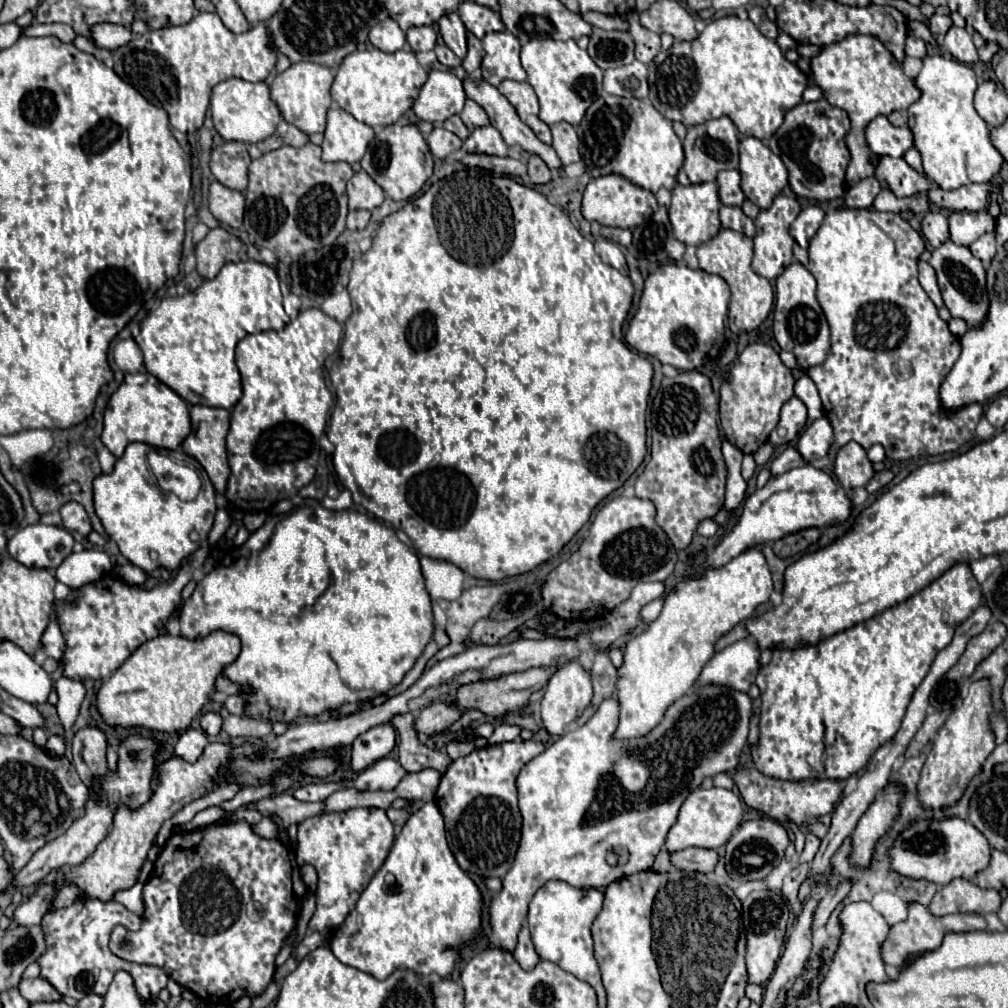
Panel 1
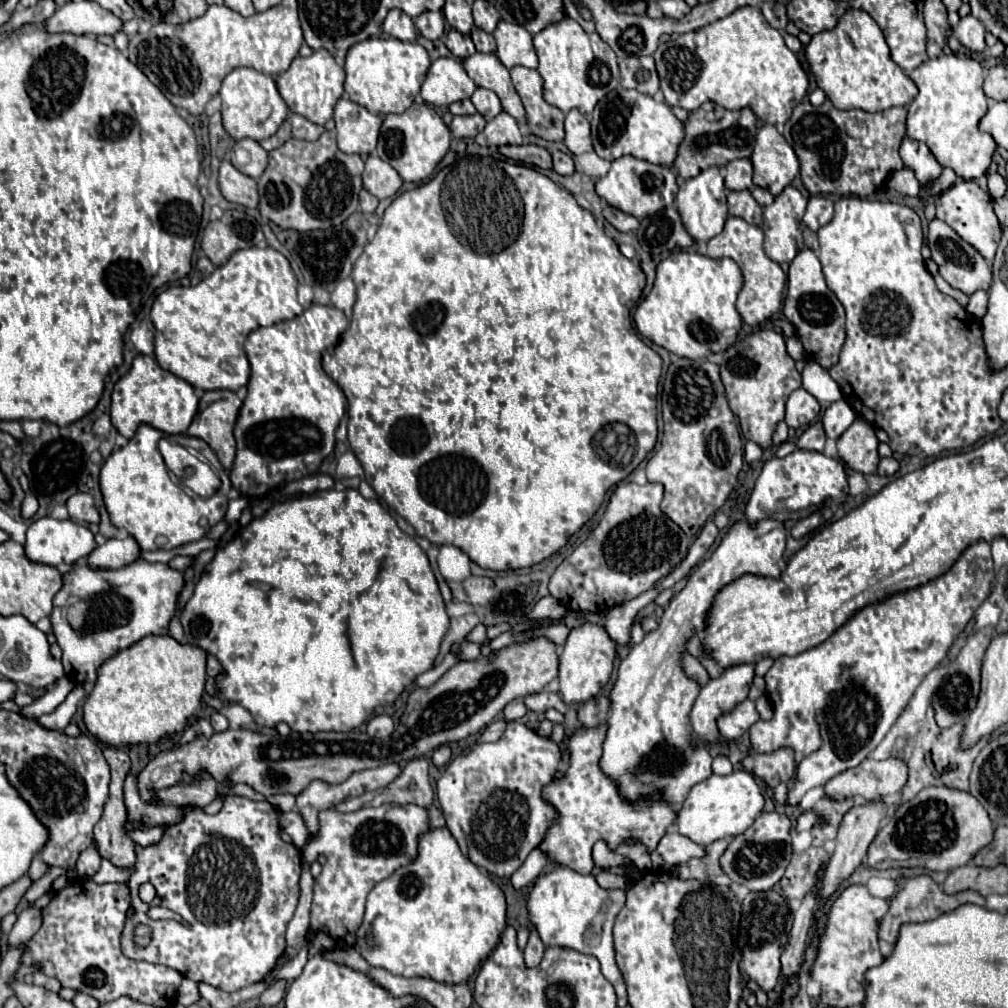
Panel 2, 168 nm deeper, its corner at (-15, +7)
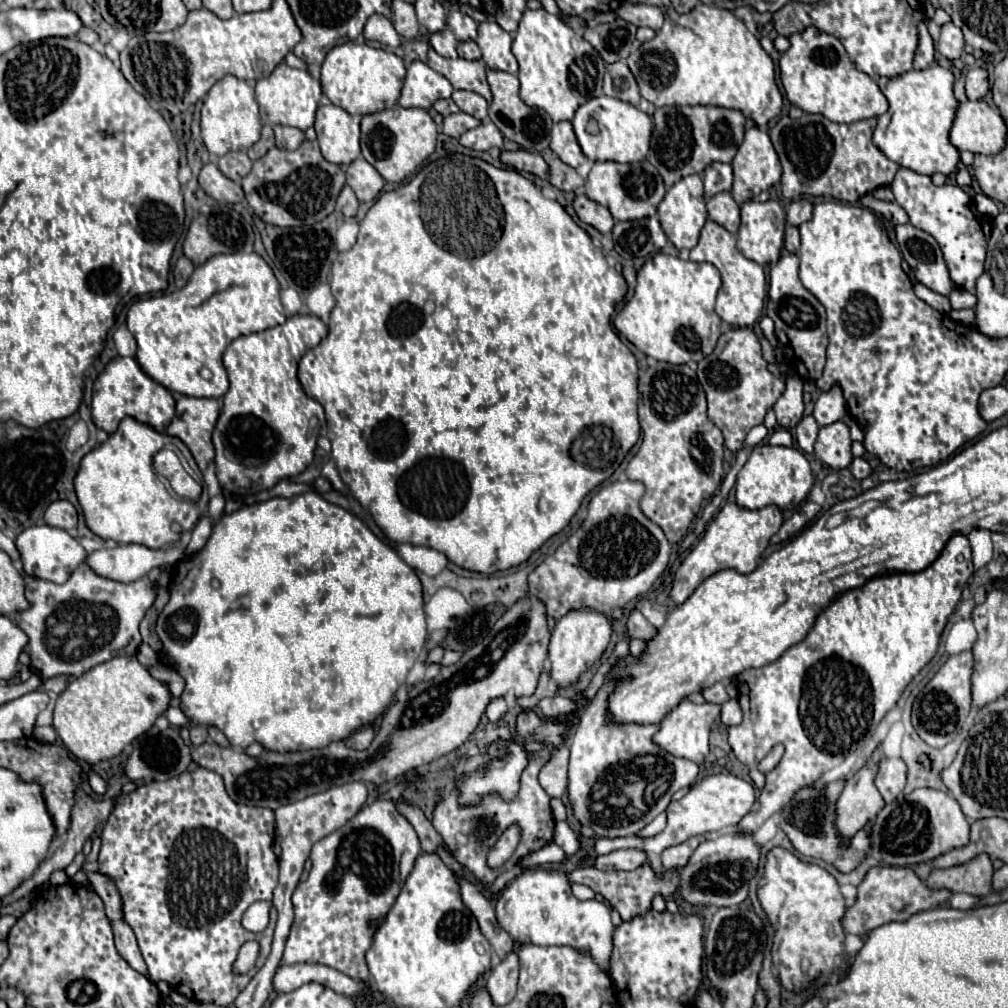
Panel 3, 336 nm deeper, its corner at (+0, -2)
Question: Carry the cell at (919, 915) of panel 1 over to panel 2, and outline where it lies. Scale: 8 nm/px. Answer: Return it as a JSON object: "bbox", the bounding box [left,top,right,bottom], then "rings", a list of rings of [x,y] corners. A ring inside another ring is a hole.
{"bbox":[879,875,985,945],"rings":[[[923,875],[923,877],[913,877],[913,879],[899,879],[899,883],[903,885],[901,893],[897,893],[891,903],[889,903],[889,913],[883,917],[881,921],[881,927],[879,927],[879,939],[895,945],[895,941],[899,939],[899,929],[901,925],[905,923],[923,923],[923,921],[929,921],[929,919],[935,919],[939,917],[941,913],[949,913],[965,903],[973,903],[973,905],[985,905],[985,899],[975,893],[975,891],[961,891],[957,895],[947,895],[941,891],[939,885],[933,883],[933,879],[929,875]]]}

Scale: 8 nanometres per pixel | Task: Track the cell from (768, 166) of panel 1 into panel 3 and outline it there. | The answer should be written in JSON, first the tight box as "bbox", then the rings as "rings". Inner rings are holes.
{"bbox":[730,126,780,204],"rings":[[[756,126],[746,130],[746,138],[732,160],[732,170],[734,184],[730,192],[738,204],[752,200],[780,180],[780,160],[766,132]]]}

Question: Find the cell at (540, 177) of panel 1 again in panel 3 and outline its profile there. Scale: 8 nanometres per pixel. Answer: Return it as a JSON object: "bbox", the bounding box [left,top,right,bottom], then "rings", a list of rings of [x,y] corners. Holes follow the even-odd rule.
{"bbox":[548,158,584,192],"rings":[[[552,158],[548,160],[550,166],[550,184],[564,190],[564,192],[574,192],[576,188],[584,186],[584,178],[568,164],[560,162],[560,158]]]}

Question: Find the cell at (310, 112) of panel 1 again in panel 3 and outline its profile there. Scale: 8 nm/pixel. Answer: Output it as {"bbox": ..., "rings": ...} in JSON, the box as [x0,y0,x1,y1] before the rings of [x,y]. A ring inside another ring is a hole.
{"bbox":[256,62,322,130],"rings":[[[280,62],[268,78],[260,78],[256,82],[256,102],[260,106],[260,116],[264,122],[294,126],[306,130],[314,124],[314,114],[318,108],[318,100],[322,96],[320,82],[310,76],[306,70],[290,68],[286,62]]]}

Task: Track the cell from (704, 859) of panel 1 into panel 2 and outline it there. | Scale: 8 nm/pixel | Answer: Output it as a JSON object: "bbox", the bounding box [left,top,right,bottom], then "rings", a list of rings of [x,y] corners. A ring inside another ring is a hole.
{"bbox":[651,831,703,871],"rings":[[[669,831],[661,839],[659,847],[651,853],[653,867],[665,869],[665,871],[671,871],[673,867],[677,867],[681,863],[687,863],[693,857],[703,857],[703,847],[695,845],[691,839],[687,839],[679,833],[673,833],[673,831]]]}

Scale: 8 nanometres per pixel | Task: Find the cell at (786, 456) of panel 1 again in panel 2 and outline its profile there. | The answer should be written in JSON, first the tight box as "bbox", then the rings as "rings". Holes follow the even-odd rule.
{"bbox":[797,423,825,451],"rings":[[[815,423],[811,425],[797,441],[797,449],[807,449],[807,451],[823,451],[823,445],[825,445],[825,433],[823,433],[823,427],[821,423]]]}

